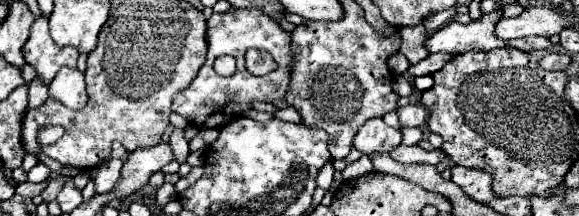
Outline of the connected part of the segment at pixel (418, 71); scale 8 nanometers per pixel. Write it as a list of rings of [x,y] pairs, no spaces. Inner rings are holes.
[[[429,54],[425,60],[417,62],[417,64],[411,64],[407,74],[409,76],[425,76],[425,74],[433,74],[437,70],[441,70],[445,66],[445,62],[451,60],[451,56],[445,56],[445,54]]]

